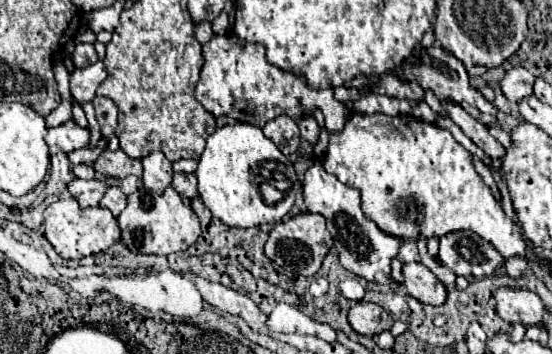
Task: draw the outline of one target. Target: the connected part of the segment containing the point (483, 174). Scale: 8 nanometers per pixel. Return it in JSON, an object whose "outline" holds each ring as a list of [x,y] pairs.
{"outline":[[[472,158],[472,164],[474,164],[474,168],[476,168],[476,172],[480,174],[480,178],[484,180],[484,184],[494,192],[494,196],[496,196],[496,200],[498,202],[501,201],[501,197],[498,191],[498,188],[496,188],[496,182],[494,182],[494,178],[492,178],[492,174],[490,174],[490,170],[484,166],[484,162],[480,160],[480,158]]]}

